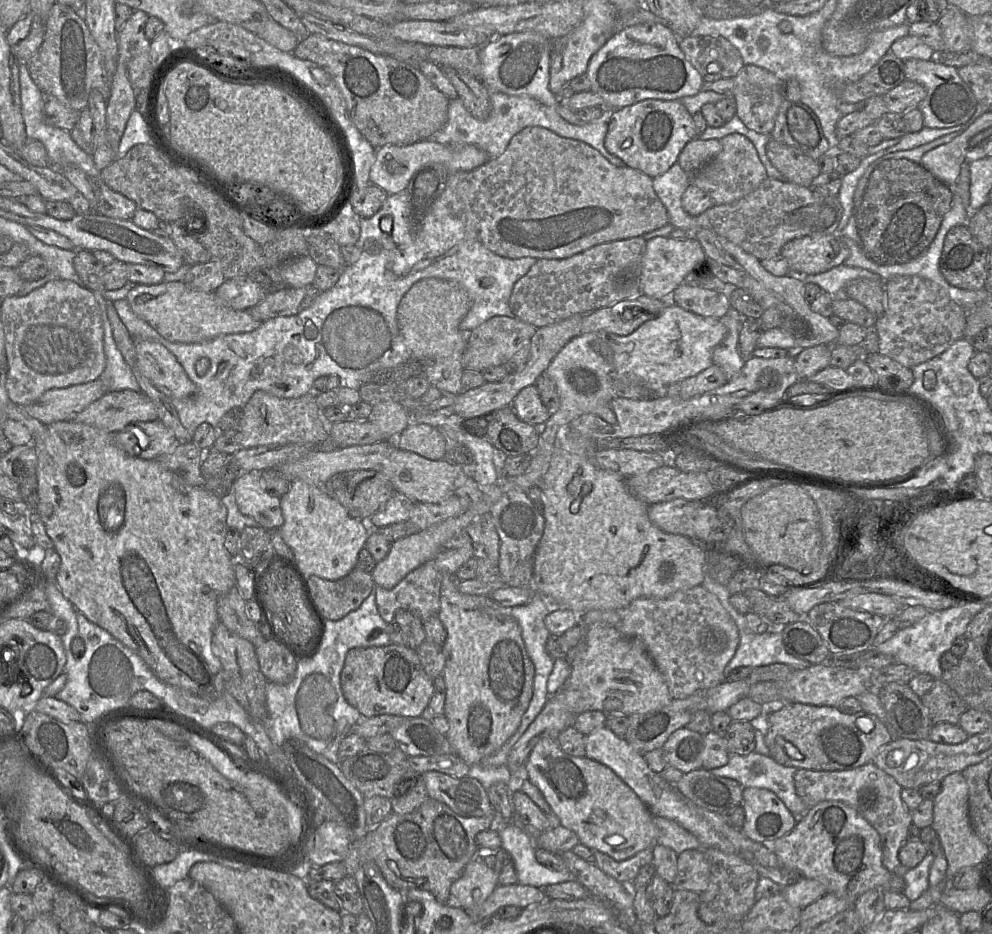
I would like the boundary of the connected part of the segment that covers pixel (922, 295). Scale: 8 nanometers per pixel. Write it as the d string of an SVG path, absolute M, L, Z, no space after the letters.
M897 275L884 281L884 289L887 297L886 310L877 317L874 326L879 338L880 354L913 368L941 354L964 337L966 309L951 299L948 292L937 283L916 275Z

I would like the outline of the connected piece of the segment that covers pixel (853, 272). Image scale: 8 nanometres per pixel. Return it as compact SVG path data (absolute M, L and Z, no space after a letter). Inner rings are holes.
M844 264L822 273L798 276L803 277L805 283L816 284L823 293L828 293L832 296L842 295L846 285L856 279L883 281L875 272L860 267L846 266Z

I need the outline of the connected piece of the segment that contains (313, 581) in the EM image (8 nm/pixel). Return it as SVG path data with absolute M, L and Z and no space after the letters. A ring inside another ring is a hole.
M354 568L339 580L310 576L308 585L313 601L326 620L337 621L360 607L374 588L370 573Z

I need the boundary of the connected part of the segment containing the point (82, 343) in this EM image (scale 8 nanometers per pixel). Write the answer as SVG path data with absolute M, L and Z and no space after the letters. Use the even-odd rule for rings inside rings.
M54 279L26 295L2 299L1 321L5 333L7 359L6 390L11 402L26 406L46 391L83 384L98 379L106 366L104 328L93 291L71 280Z

